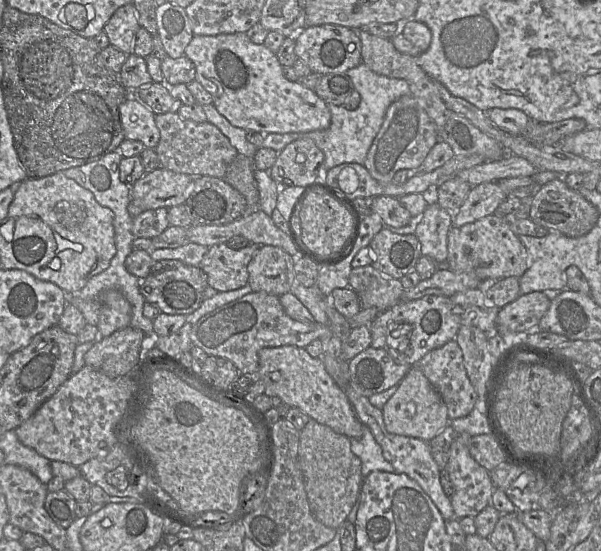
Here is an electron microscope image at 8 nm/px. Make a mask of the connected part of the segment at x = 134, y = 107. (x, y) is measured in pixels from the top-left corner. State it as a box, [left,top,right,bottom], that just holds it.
[119,91,160,149]

